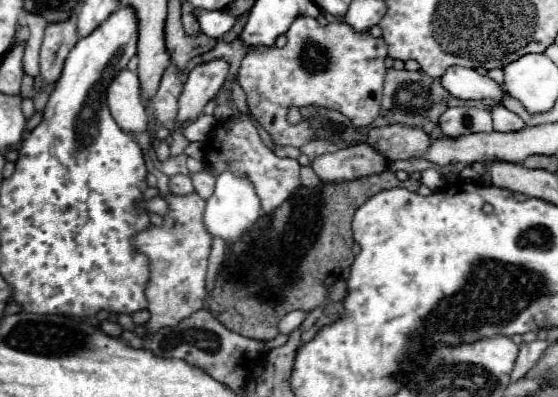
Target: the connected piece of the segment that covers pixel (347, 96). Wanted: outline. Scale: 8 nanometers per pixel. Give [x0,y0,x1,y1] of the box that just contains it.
[239,18,387,146]

